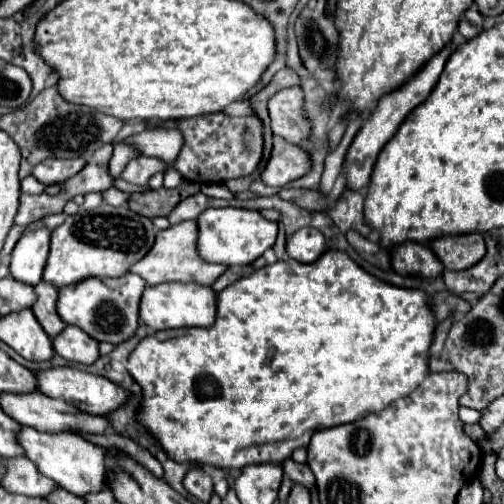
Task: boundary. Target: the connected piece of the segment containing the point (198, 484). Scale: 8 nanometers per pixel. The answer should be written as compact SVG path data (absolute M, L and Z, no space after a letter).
M201 467L189 469L183 479L183 485L191 495L195 495L201 501L209 501L211 493L213 493L213 481Z

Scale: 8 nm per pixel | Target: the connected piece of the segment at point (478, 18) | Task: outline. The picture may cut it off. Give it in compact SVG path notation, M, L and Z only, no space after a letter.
M471 5L471 7L463 13L457 31L459 31L465 39L471 39L471 37L475 37L475 35L479 35L479 33L483 31L483 15L477 11L475 5Z

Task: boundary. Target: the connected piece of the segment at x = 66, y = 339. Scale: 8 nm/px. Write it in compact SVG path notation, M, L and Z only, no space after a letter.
M67 325L55 339L53 339L53 349L57 355L71 363L81 363L81 365L93 365L99 359L99 343L91 339L85 331L79 327Z

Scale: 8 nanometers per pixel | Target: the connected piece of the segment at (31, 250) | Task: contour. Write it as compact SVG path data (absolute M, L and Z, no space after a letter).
M35 229L21 235L11 253L11 275L27 285L37 285L49 255L49 229Z

